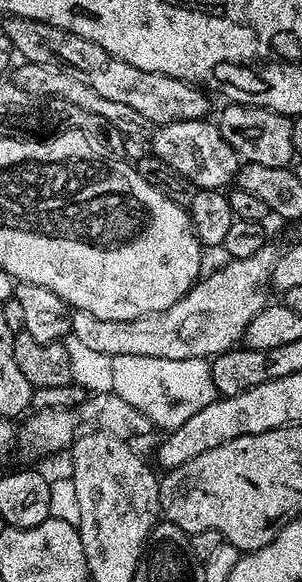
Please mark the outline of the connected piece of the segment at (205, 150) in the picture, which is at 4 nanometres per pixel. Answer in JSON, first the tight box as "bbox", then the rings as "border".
{"bbox":[149,118,241,190],"border":[[[204,118],[189,122],[160,124],[149,141],[149,147],[154,156],[161,158],[161,162],[173,166],[177,174],[185,174],[185,178],[189,178],[189,182],[193,182],[196,189],[223,190],[238,177],[241,161],[239,155],[233,150],[233,146],[229,146],[229,142],[221,138],[218,123],[211,121],[210,124],[209,121],[210,119]]]}

